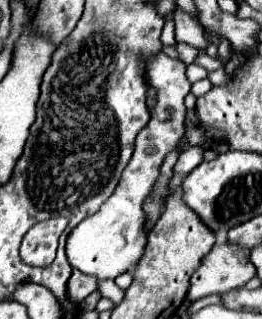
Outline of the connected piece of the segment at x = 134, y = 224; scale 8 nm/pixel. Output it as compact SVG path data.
M160 52L148 66L148 84L156 90L156 106L150 114L148 124L136 136L132 160L124 168L114 194L102 204L96 214L82 220L82 224L78 224L66 240L68 262L84 274L92 274L100 280L114 280L116 276L132 270L144 256L148 222L144 202L154 192L164 158L176 148L176 142L185 133L184 120L187 109L184 99L191 91L191 83L186 78L184 62L168 58Z

